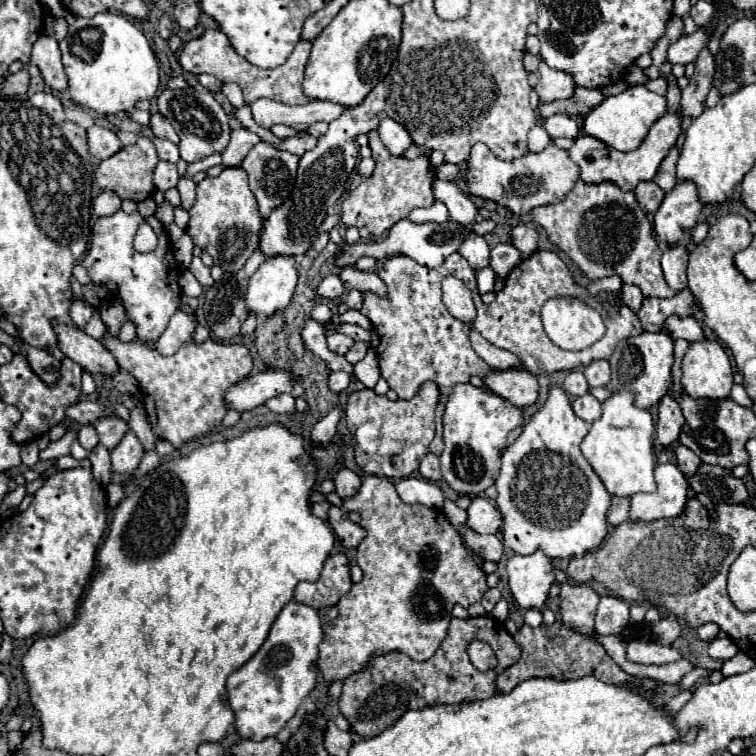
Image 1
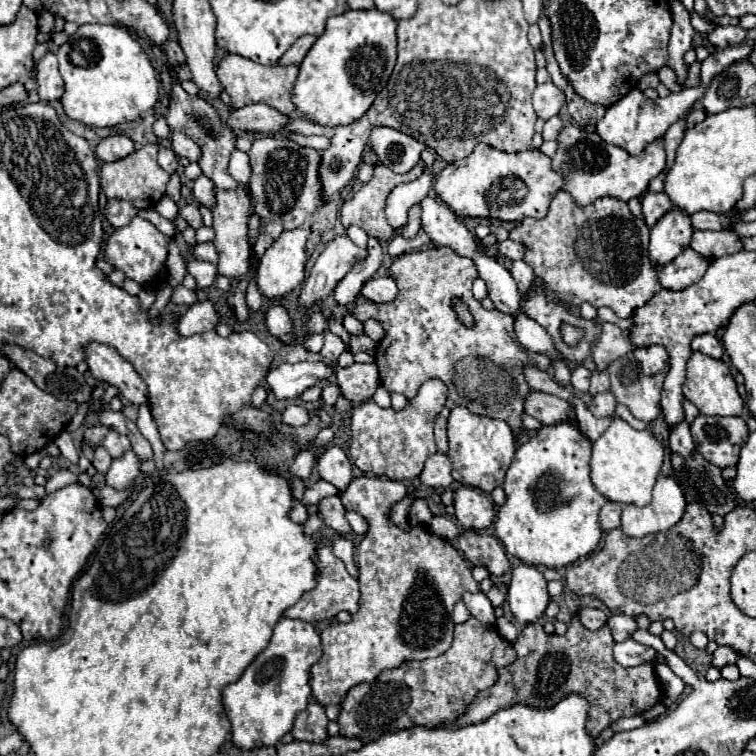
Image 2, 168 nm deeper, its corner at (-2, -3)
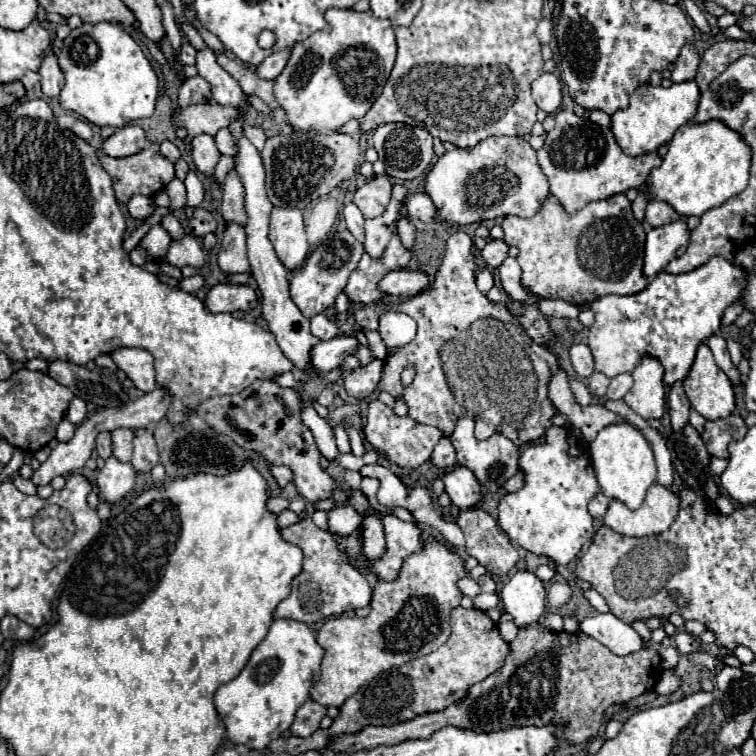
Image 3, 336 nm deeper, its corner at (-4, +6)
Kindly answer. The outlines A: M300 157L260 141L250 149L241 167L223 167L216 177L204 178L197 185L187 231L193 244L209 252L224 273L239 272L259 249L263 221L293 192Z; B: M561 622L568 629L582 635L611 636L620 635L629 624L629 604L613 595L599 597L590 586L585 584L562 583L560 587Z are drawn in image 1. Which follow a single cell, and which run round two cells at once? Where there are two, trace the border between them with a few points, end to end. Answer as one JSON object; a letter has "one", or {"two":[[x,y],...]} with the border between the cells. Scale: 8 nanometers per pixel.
{"A":{"two":[[241,167],[248,177],[249,189],[257,201],[257,210],[262,221]]},"B":{"two":[[600,597],[594,617],[595,633]]}}

